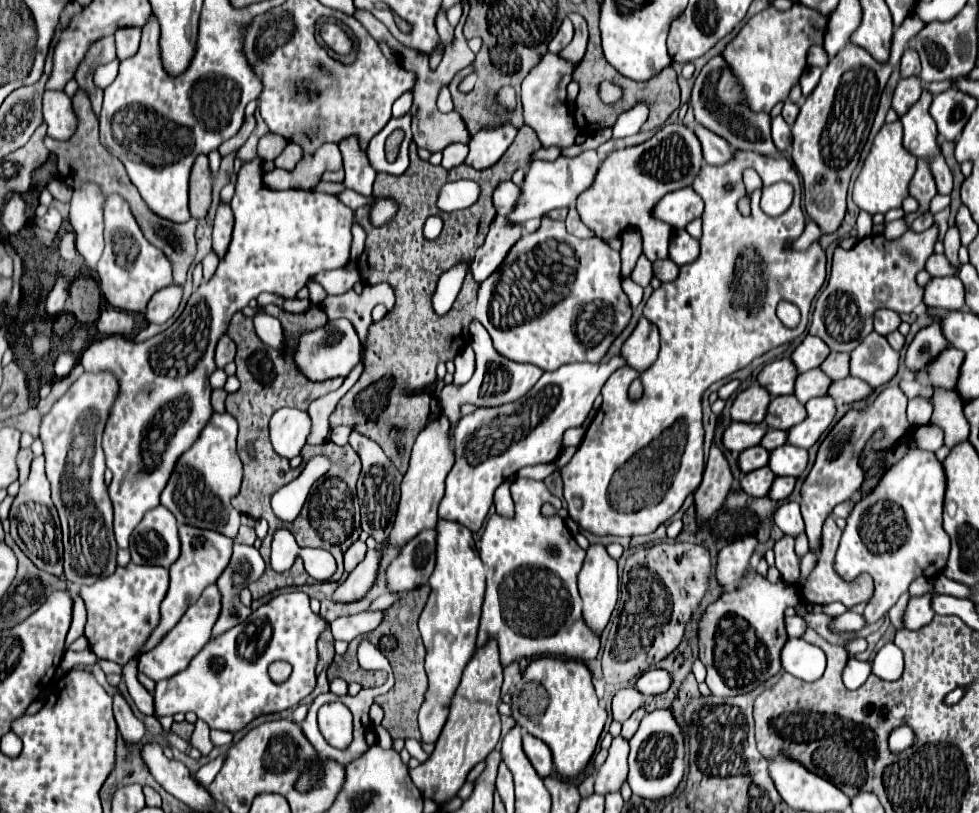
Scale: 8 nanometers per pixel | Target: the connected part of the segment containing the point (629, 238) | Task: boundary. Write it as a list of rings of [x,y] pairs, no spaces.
[[[628,228],[622,232],[622,276],[628,278],[630,272],[634,270],[638,256],[642,254],[642,236],[638,230]]]

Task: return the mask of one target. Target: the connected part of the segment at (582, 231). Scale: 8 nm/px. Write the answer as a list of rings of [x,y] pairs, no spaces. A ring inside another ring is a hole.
[[[572,206],[572,208],[570,208],[570,212],[568,212],[566,228],[568,228],[568,232],[570,232],[570,234],[574,234],[574,236],[578,236],[578,238],[594,238],[594,236],[596,236],[588,226],[584,226],[584,224],[582,224],[582,220],[578,218],[578,212],[576,212],[576,208],[574,208],[574,206]]]

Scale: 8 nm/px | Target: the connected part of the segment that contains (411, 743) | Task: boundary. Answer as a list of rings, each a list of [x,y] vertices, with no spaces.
[[[406,740],[406,750],[410,752],[410,756],[414,756],[418,762],[424,762],[426,758],[430,758],[430,754],[426,754],[422,750],[422,742],[418,740]]]

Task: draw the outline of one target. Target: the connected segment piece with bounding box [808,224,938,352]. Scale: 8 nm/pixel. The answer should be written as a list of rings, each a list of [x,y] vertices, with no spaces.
[[[938,226],[916,234],[904,232],[898,240],[886,240],[882,234],[870,234],[858,240],[850,250],[836,248],[832,258],[832,272],[828,286],[820,292],[808,332],[822,338],[834,352],[852,352],[864,336],[872,332],[872,314],[878,308],[892,308],[894,312],[912,312],[922,302],[922,286],[916,284],[916,272],[924,268],[928,256],[934,252]]]

